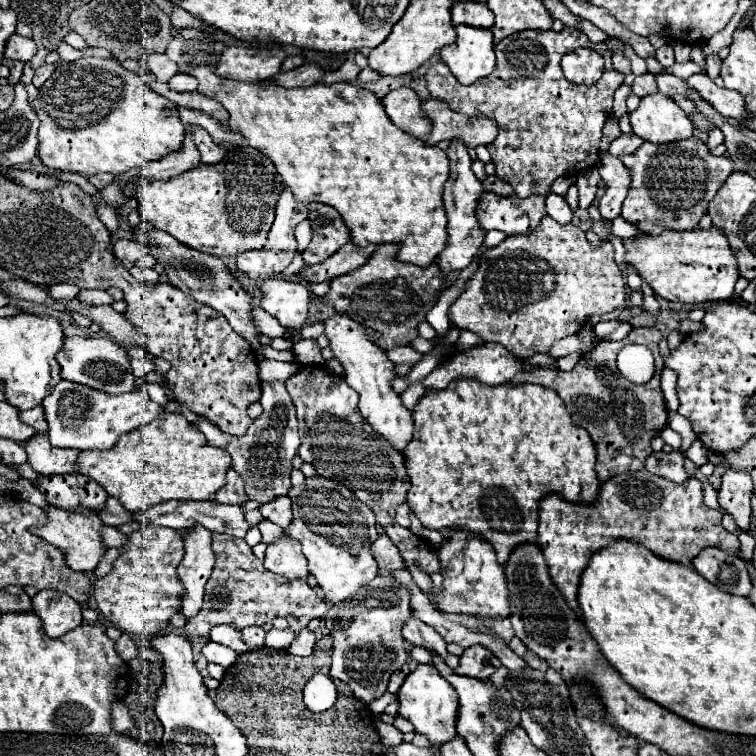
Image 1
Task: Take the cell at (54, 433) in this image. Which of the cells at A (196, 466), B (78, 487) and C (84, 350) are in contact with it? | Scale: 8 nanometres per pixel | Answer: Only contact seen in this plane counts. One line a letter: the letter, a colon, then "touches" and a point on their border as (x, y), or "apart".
A: touches (124, 434)
B: apart
C: touches (96, 388)

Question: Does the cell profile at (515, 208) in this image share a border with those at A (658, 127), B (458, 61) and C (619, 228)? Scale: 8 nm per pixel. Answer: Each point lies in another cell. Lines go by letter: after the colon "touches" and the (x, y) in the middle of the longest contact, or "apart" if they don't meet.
A: apart
B: apart
C: apart

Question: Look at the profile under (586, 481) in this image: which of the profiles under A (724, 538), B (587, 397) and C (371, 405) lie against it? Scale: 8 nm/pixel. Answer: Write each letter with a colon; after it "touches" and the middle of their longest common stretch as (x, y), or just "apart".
A: touches (563, 498)
B: touches (570, 417)
C: touches (412, 432)

